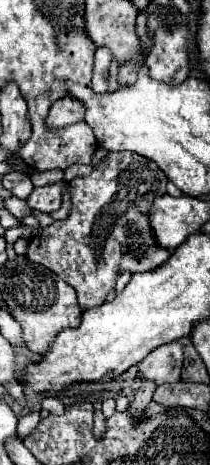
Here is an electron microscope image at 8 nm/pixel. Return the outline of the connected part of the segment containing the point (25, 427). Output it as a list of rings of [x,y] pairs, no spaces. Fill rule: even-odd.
[[[31,412],[31,414],[23,416],[23,418],[19,420],[19,424],[17,424],[17,438],[23,440],[37,424],[39,424],[39,414],[37,414],[37,412]]]

